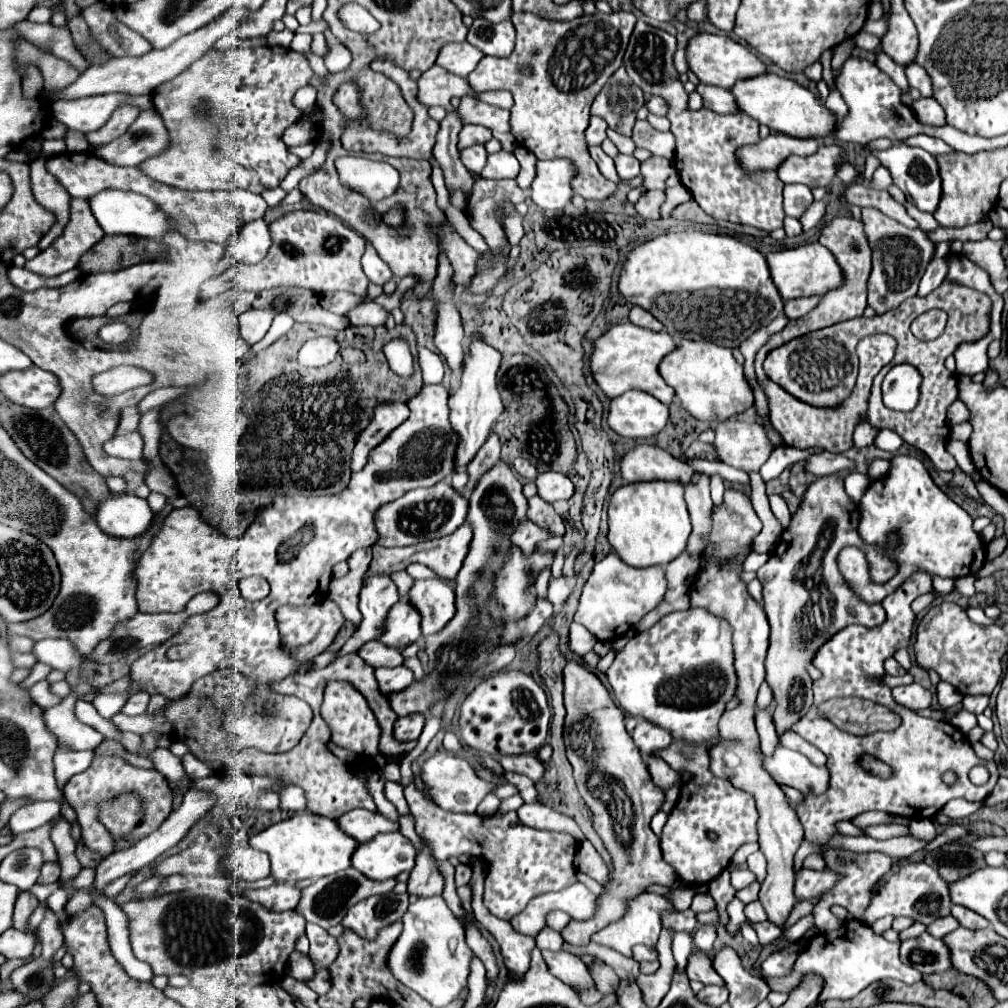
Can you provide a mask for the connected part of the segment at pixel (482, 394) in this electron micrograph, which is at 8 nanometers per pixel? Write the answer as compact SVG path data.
M475 335L471 339L471 345L467 349L467 357L465 357L465 363L463 363L463 373L461 373L461 379L459 379L459 387L453 391L453 395L449 399L451 425L453 425L453 429L457 429L457 435L459 435L457 467L467 465L473 459L477 449L489 437L489 431L493 429L493 423L503 413L501 411L503 403L501 403L499 391L497 391L497 369L501 365L501 359L503 359L501 351L487 345L479 335Z

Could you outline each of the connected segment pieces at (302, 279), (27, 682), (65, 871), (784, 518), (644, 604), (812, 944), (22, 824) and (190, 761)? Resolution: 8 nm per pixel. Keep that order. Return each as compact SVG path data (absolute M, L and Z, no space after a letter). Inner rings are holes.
M293 211L285 217L271 223L273 245L269 255L253 265L253 285L247 285L247 291L265 291L277 287L301 287L315 293L327 291L349 291L363 301L353 307L347 317L353 326L381 326L387 321L387 310L373 302L367 293L369 279L361 269L361 257L365 253L365 239L341 223L339 217L317 213L317 211ZM329 241L329 251L325 243Z
M37 663L37 665L35 665L35 667L31 669L29 677L27 677L27 679L23 679L23 681L19 683L19 687L21 687L21 689L29 689L29 687L31 687L33 683L37 683L37 681L45 679L49 671L51 671L51 667L49 667L49 665L43 665L43 663Z
M59 817L55 821L55 827L51 831L51 839L57 847L59 853L59 865L61 865L61 879L69 881L71 877L75 877L81 869L81 865L77 865L77 857L75 857L75 839L71 837L71 823L67 823L63 817Z
M769 495L769 501L771 501L771 511L773 511L773 515L779 519L781 527L787 529L789 523L791 523L791 513L789 513L783 497L781 497L781 495Z
M609 553L595 565L589 581L585 583L575 621L585 625L599 641L613 641L615 635L627 633L637 621L643 619L643 615L655 609L665 591L667 579L663 567L635 569L625 565L617 553Z
M853 919L841 925L841 929L835 935L819 935L809 941L809 945L801 951L795 969L787 977L771 979L767 981L773 991L779 993L791 993L805 975L815 973L823 977L823 989L817 999L817 1003L827 999L849 999L855 997L861 989L865 989L869 983L877 979L899 979L903 983L915 983L921 979L921 973L917 973L913 967L907 967L899 959L899 943L889 943L881 935L877 935L871 927L865 923Z
M65 797L61 801L37 801L37 803L23 805L13 813L9 827L13 829L15 835L37 829L37 827L45 825L47 821L51 821L55 815L59 815L63 801L65 801Z
M191 753L183 755L181 763L183 763L183 769L187 771L187 775L193 777L193 779L199 779L199 777L207 777L207 775L211 775L211 769L209 769L205 763L201 763L197 757L191 757Z

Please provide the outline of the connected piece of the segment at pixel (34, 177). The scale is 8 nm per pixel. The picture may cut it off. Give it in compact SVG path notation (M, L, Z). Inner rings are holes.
M43 157L33 159L29 165L31 165L31 188L36 201L43 207L49 207L57 215L57 223L39 241L39 249L43 251L63 233L69 221L71 197L69 193L65 193L65 187L45 169Z

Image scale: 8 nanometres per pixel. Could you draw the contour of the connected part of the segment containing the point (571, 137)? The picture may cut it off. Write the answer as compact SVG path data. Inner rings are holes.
M615 11L611 15L605 13L595 13L595 15L581 15L573 21L545 21L533 13L513 13L511 15L513 27L517 31L515 39L515 49L509 57L483 57L479 63L483 63L483 73L471 73L469 85L473 91L483 93L483 91L501 91L507 89L513 95L515 105L511 107L511 133L515 141L523 147L527 147L531 153L535 153L539 159L555 159L555 157L567 157L573 159L577 165L577 179L571 183L575 193L579 193L585 199L595 199L595 201L605 201L609 199L617 185L607 181L595 161L591 159L587 151L587 141L585 141L585 129L589 125L589 107L595 99L595 95L601 91L601 87L607 83L607 79L615 73L617 67L623 65L623 55L629 43L629 37L635 27L635 13L631 11ZM521 67L531 67L531 73L525 75L521 73Z

